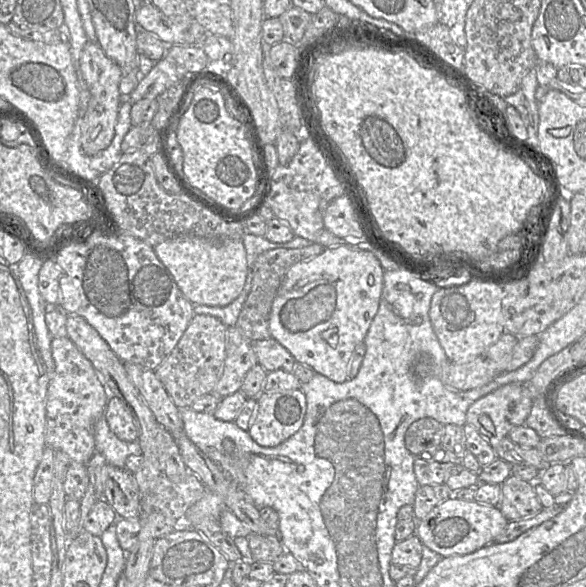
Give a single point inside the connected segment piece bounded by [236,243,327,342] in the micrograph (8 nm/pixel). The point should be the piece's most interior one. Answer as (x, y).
(269, 270)

